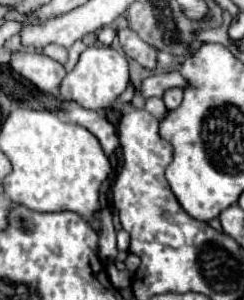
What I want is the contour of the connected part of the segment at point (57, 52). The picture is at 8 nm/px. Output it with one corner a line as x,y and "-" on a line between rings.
47,45
47,47
43,49
43,53
45,53
47,57
51,57
51,59
59,61
59,63
67,63
67,49
61,47
61,45

